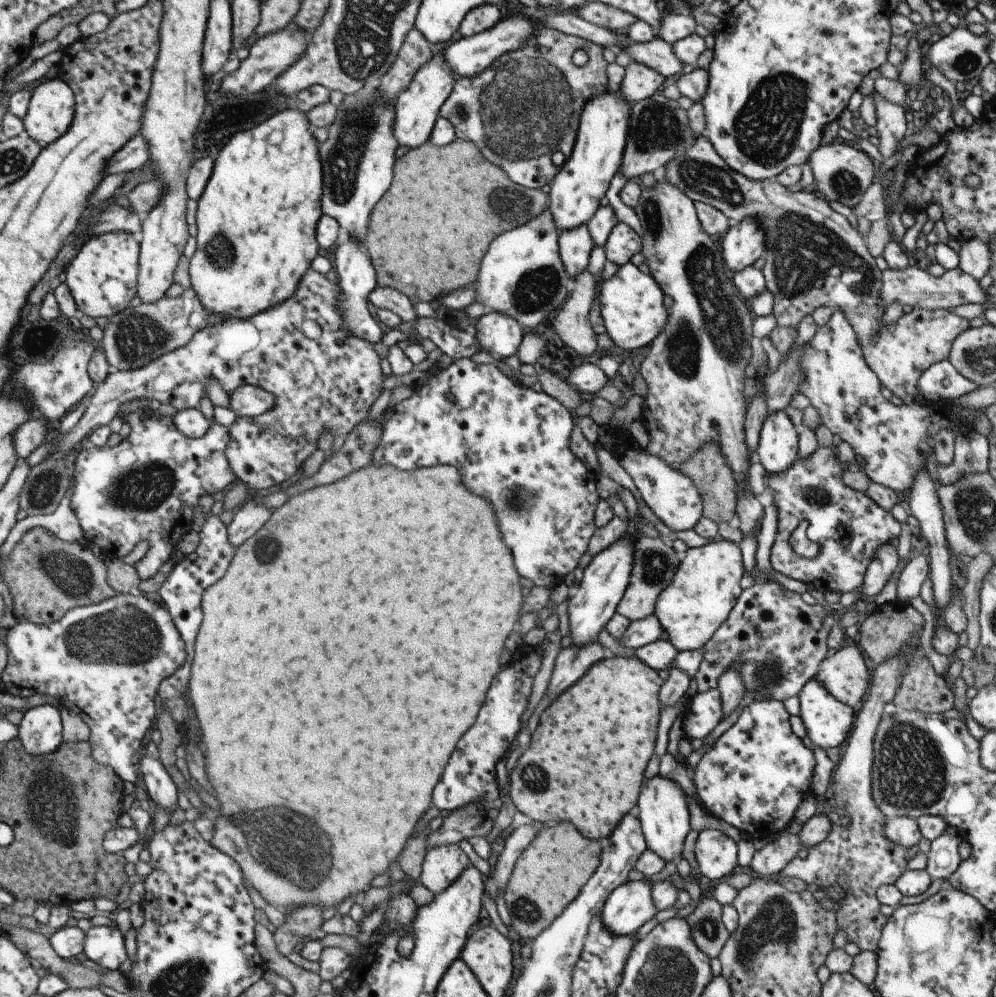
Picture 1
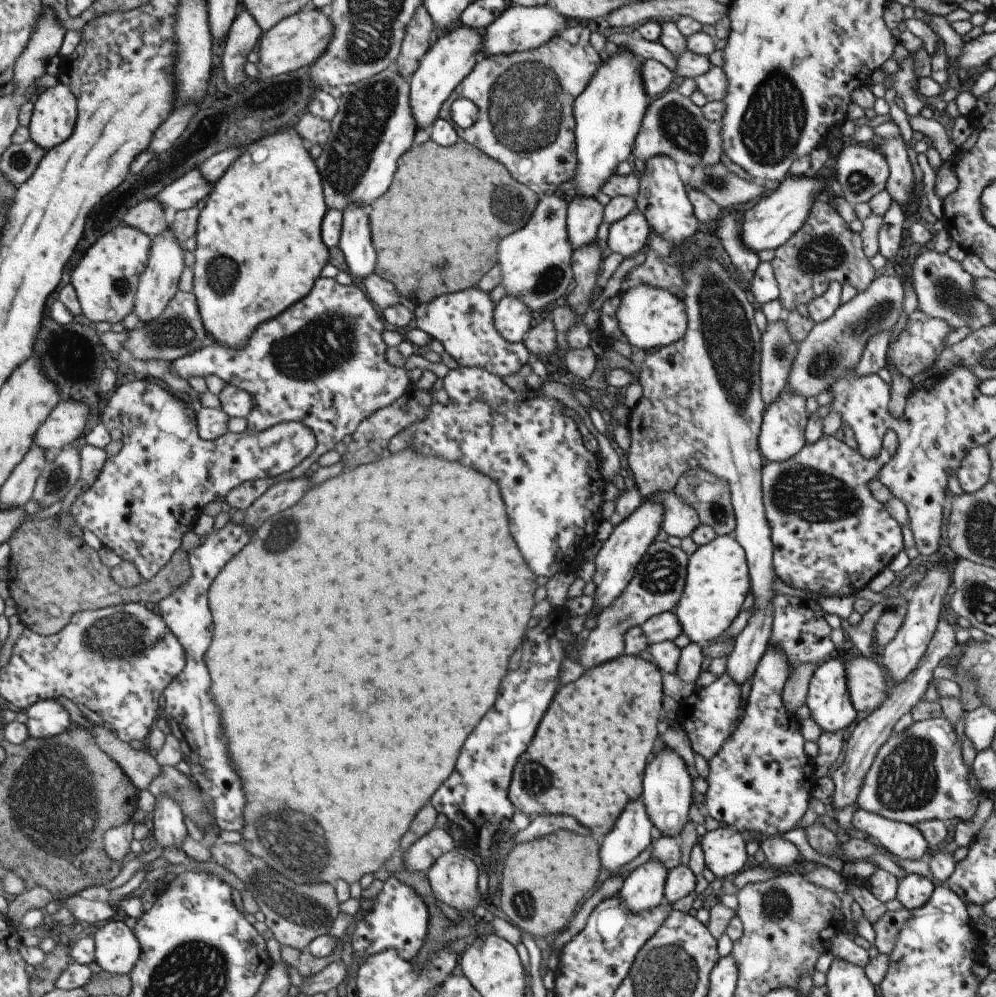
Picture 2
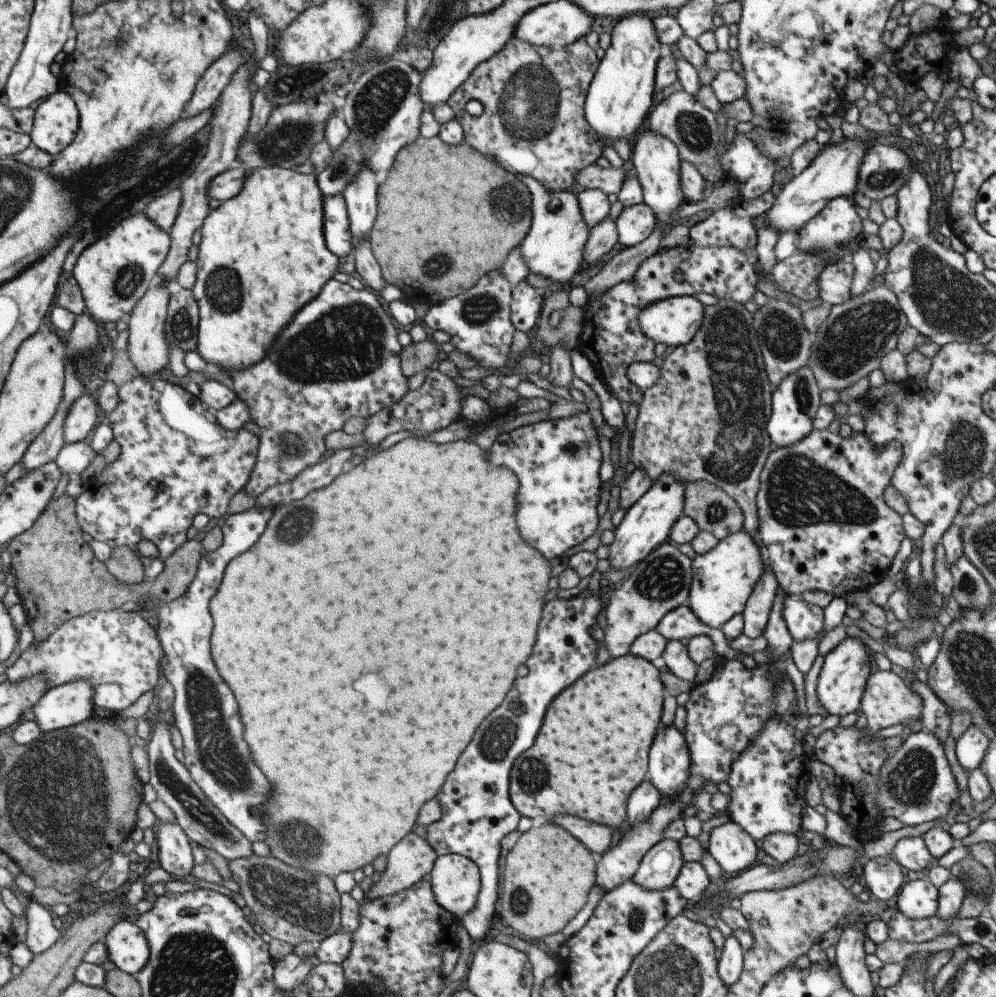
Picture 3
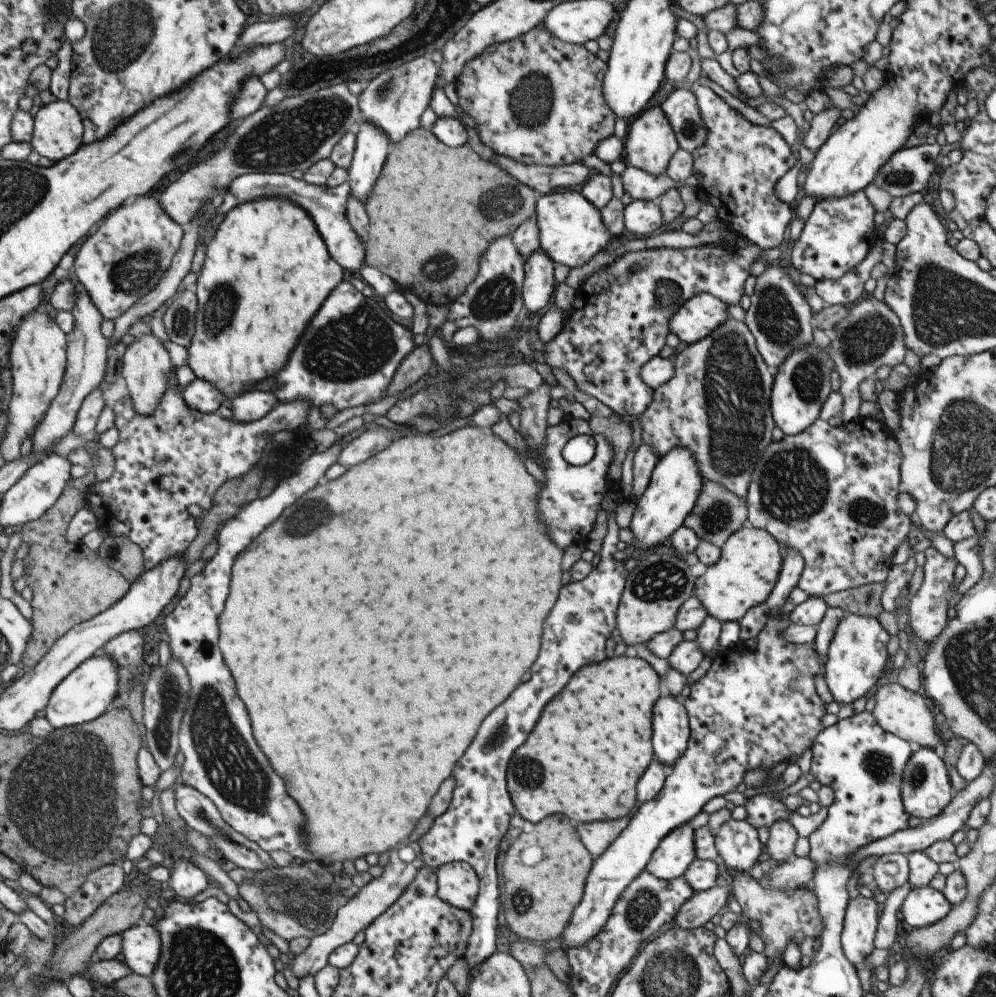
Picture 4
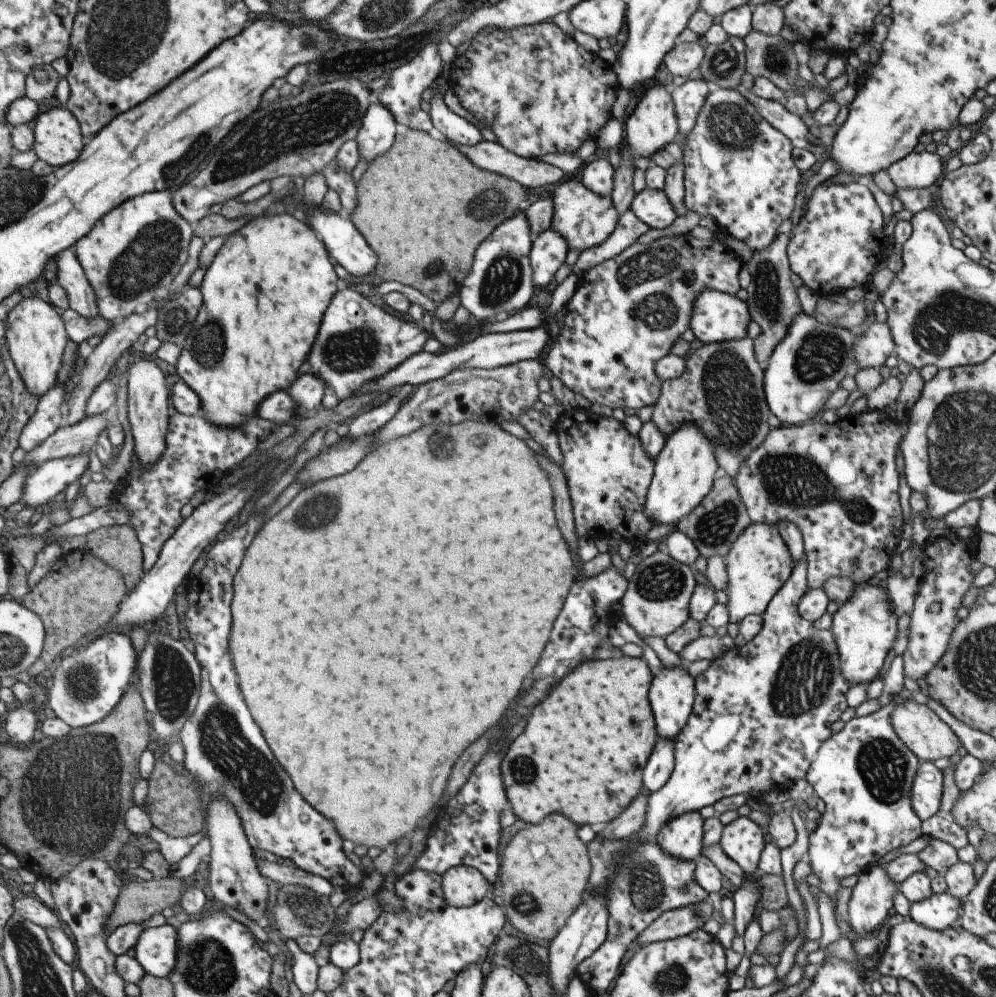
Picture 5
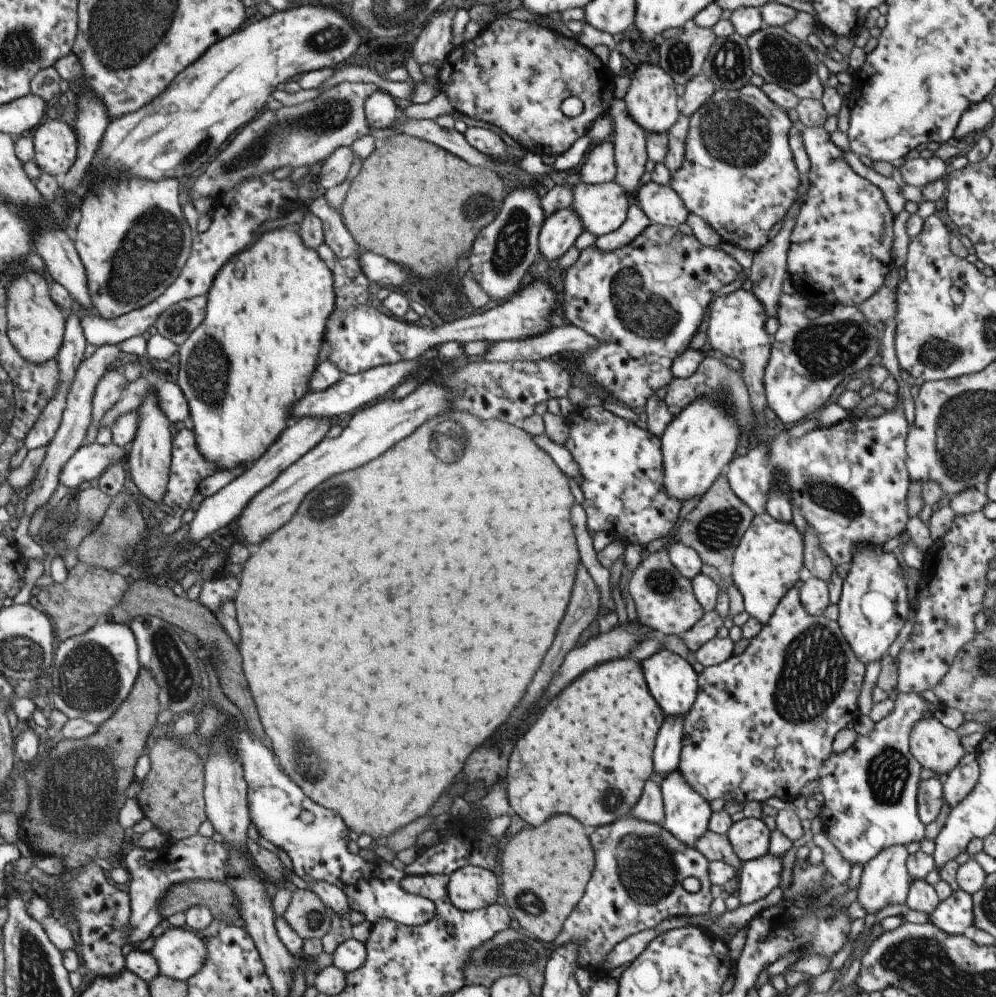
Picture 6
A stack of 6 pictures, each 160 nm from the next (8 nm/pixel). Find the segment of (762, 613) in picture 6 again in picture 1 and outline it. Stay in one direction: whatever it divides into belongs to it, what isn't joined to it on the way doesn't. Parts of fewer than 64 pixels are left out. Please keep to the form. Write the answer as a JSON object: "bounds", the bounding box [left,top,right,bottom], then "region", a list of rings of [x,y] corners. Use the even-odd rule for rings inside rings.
{"bounds":[653,539,743,651],"region":[[[731,539],[688,547],[684,552],[671,584],[659,593],[653,612],[678,651],[702,647],[713,636],[741,594],[743,569],[741,551]]]}

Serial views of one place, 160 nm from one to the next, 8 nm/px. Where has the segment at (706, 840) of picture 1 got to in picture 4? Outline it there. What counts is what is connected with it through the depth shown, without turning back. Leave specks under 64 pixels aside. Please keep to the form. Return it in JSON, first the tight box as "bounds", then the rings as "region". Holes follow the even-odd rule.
{"bounds":[714,819,762,873],"region":[[[730,819],[723,823],[714,834],[714,845],[719,861],[742,873],[757,862],[762,846],[756,828],[745,819]]]}

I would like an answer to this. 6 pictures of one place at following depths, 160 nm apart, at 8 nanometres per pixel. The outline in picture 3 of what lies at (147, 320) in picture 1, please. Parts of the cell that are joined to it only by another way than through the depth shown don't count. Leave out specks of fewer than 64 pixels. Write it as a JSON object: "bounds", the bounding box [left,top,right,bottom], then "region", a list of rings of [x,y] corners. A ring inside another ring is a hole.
{"bounds":[164,289,198,352],"region":[[[180,289],[168,298],[164,337],[167,346],[173,345],[183,352],[195,351],[198,333],[198,306],[192,291]]]}

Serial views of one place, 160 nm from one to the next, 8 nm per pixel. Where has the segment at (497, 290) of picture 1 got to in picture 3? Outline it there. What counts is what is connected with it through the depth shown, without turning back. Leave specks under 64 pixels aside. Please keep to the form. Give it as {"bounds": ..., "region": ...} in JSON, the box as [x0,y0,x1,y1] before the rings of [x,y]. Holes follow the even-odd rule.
{"bounds":[516,176,589,287],"region":[[[516,176],[530,192],[530,227],[524,239],[517,245],[530,272],[550,278],[559,287],[567,287],[570,278],[582,267],[582,250],[589,227],[582,219],[575,191],[548,191],[531,177]]]}

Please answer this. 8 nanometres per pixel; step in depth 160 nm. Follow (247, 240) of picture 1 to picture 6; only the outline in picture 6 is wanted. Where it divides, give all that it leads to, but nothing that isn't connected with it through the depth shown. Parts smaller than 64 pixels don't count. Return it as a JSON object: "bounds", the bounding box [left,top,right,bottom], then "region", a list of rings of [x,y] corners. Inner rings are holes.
{"bounds":[176,226,335,470],"region":[[[286,226],[273,229],[261,234],[255,244],[238,252],[227,260],[212,280],[210,289],[206,294],[206,307],[203,320],[199,326],[191,332],[183,344],[178,347],[179,368],[176,385],[181,389],[188,404],[189,419],[188,427],[192,430],[197,452],[208,462],[213,463],[217,470],[229,470],[245,464],[244,468],[254,463],[275,442],[283,429],[289,424],[289,410],[291,406],[307,392],[307,380],[317,364],[317,352],[321,348],[323,330],[329,314],[334,310],[335,293],[332,285],[332,276],[329,266],[323,262],[316,251],[303,246],[299,235]]]}

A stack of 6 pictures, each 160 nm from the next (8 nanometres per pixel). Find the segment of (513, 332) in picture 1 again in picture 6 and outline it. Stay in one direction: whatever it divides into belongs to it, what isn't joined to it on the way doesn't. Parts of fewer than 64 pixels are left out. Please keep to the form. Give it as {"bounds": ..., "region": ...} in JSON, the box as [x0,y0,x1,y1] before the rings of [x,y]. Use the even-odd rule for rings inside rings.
{"bounds":[538,206,583,260],"region":[[[571,206],[555,210],[544,218],[539,229],[538,252],[547,260],[561,257],[583,230]]]}

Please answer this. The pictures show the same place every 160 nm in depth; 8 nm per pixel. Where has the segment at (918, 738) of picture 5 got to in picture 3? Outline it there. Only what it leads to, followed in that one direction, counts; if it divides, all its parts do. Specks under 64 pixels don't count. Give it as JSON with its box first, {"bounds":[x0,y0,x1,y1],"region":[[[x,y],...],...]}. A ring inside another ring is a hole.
{"bounds":[859,670,922,733],"region":[[[898,670],[871,673],[866,680],[859,708],[865,716],[866,729],[870,733],[879,732],[893,724],[903,724],[906,732],[915,729],[922,714],[922,700],[911,691]]]}

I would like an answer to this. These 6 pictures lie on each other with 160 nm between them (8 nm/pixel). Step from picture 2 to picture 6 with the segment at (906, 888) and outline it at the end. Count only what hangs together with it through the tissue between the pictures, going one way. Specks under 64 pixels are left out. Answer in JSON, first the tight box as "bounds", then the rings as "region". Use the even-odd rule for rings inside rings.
{"bounds":[928,888,973,935],"region":[[[957,888],[945,900],[939,901],[928,915],[939,930],[950,935],[962,935],[963,930],[973,924],[972,898]]]}

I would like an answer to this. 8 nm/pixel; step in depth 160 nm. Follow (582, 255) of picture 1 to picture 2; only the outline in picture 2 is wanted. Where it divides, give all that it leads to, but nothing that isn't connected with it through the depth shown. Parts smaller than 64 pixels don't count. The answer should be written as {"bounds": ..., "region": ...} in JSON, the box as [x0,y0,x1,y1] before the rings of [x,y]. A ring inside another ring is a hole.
{"bounds":[566,195,604,250],"region":[[[577,195],[569,198],[567,203],[566,231],[573,250],[595,241],[595,232],[602,222],[604,207],[589,195]]]}

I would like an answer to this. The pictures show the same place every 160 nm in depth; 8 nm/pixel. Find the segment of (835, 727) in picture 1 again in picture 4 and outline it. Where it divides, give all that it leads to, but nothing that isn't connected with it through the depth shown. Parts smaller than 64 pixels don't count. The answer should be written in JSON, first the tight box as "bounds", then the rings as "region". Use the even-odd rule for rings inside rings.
{"bounds":[822,613,889,704],"region":[[[846,613],[834,628],[823,662],[822,678],[834,702],[849,704],[863,695],[872,694],[877,679],[888,669],[886,651],[889,635],[875,617]]]}

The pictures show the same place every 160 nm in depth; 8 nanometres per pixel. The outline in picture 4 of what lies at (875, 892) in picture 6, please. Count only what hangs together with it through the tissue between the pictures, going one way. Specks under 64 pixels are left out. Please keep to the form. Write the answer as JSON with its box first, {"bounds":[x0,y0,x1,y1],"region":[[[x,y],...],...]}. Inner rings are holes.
{"bounds":[840,894,877,968],"region":[[[877,894],[872,897],[857,895],[848,900],[840,934],[840,945],[845,958],[859,968],[863,958],[873,949],[873,934],[877,922]]]}

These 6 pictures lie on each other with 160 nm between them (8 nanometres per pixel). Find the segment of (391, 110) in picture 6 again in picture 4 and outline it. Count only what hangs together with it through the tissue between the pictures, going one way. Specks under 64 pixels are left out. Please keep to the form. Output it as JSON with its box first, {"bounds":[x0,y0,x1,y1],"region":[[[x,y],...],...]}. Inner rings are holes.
{"bounds":[347,121,390,203],"region":[[[361,121],[354,135],[354,151],[347,170],[349,195],[364,203],[379,176],[390,140],[371,121]]]}

